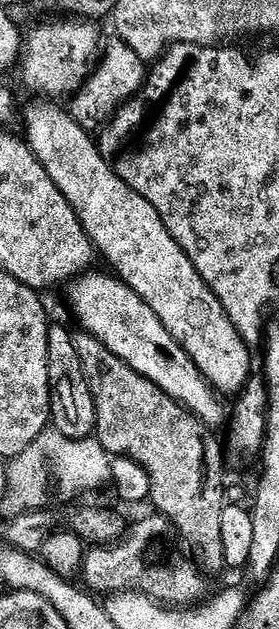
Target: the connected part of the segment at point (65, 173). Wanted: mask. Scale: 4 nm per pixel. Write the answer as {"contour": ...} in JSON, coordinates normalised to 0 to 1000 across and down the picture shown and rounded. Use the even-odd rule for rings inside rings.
{"contour":[[[161,157],[122,162],[90,173],[86,223],[272,335],[280,353],[344,401],[366,410],[376,407],[387,426],[570,501],[570,514],[613,526],[767,622],[792,628],[860,625],[900,598],[896,550],[842,526],[771,463],[756,463],[756,456],[728,450],[728,437],[699,431],[699,418],[685,418],[656,393],[613,380],[613,367],[599,367],[570,335],[441,291],[362,243],[351,226],[254,189],[247,178],[204,169],[215,165]]]}

